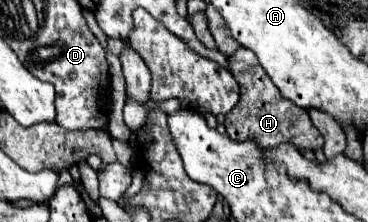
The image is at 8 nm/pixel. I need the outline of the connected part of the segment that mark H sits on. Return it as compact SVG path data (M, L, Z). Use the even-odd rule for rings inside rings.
M240 48L234 56L228 58L230 70L240 84L240 100L238 104L226 114L226 130L232 140L254 140L260 148L270 148L280 142L292 142L298 148L318 150L322 148L324 140L320 132L310 122L310 116L304 108L288 102L280 90L272 84L264 68L258 64L254 52Z

